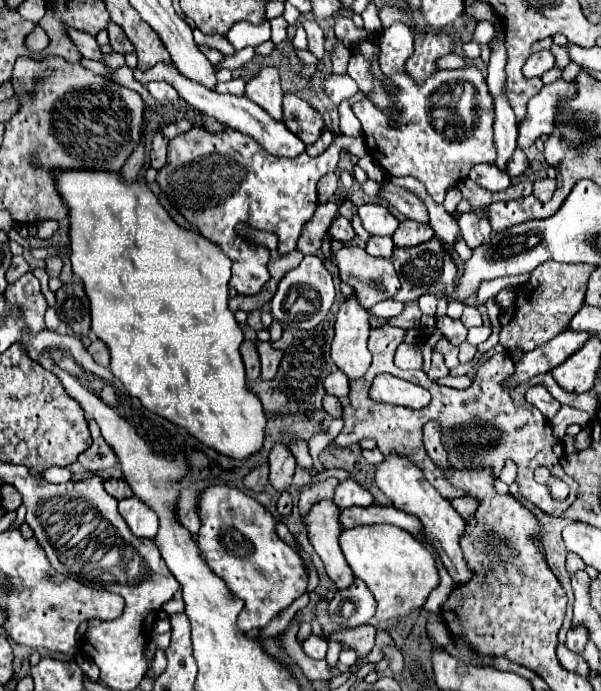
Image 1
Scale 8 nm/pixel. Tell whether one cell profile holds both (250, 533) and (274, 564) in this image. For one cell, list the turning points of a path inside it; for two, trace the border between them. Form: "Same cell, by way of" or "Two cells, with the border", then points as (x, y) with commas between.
Same cell, by way of (262, 551)

